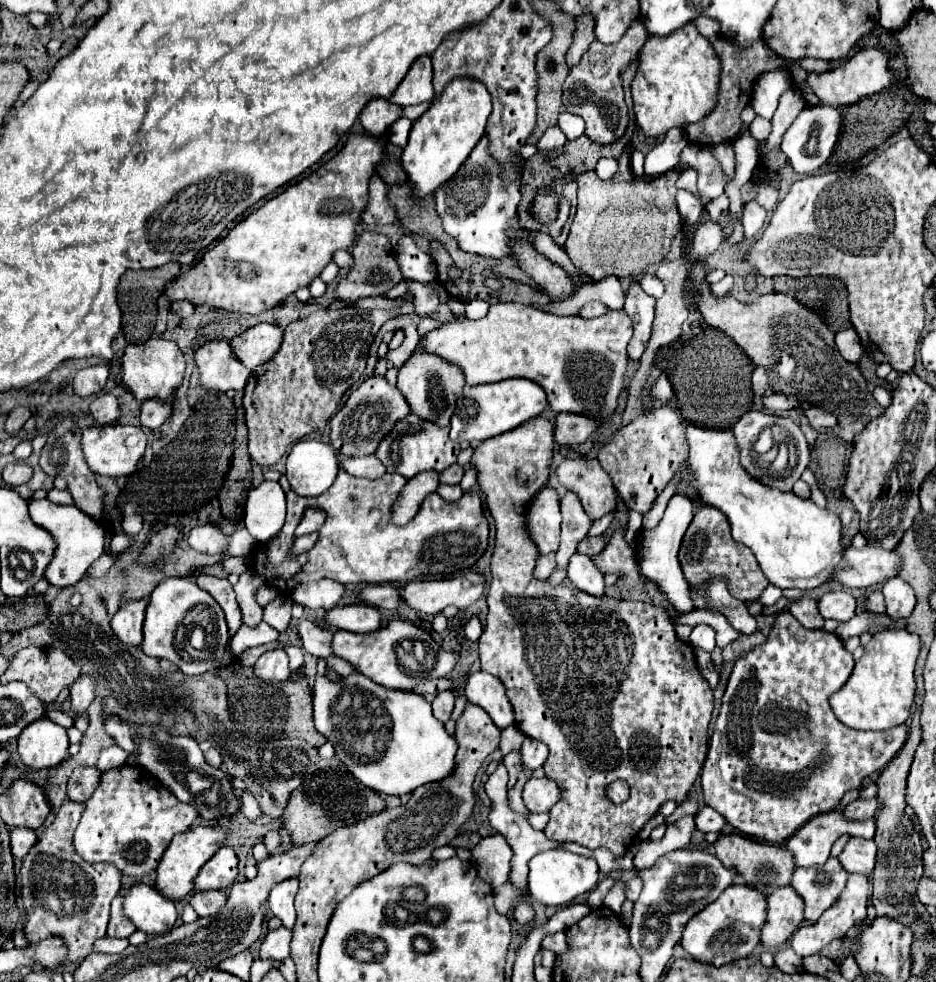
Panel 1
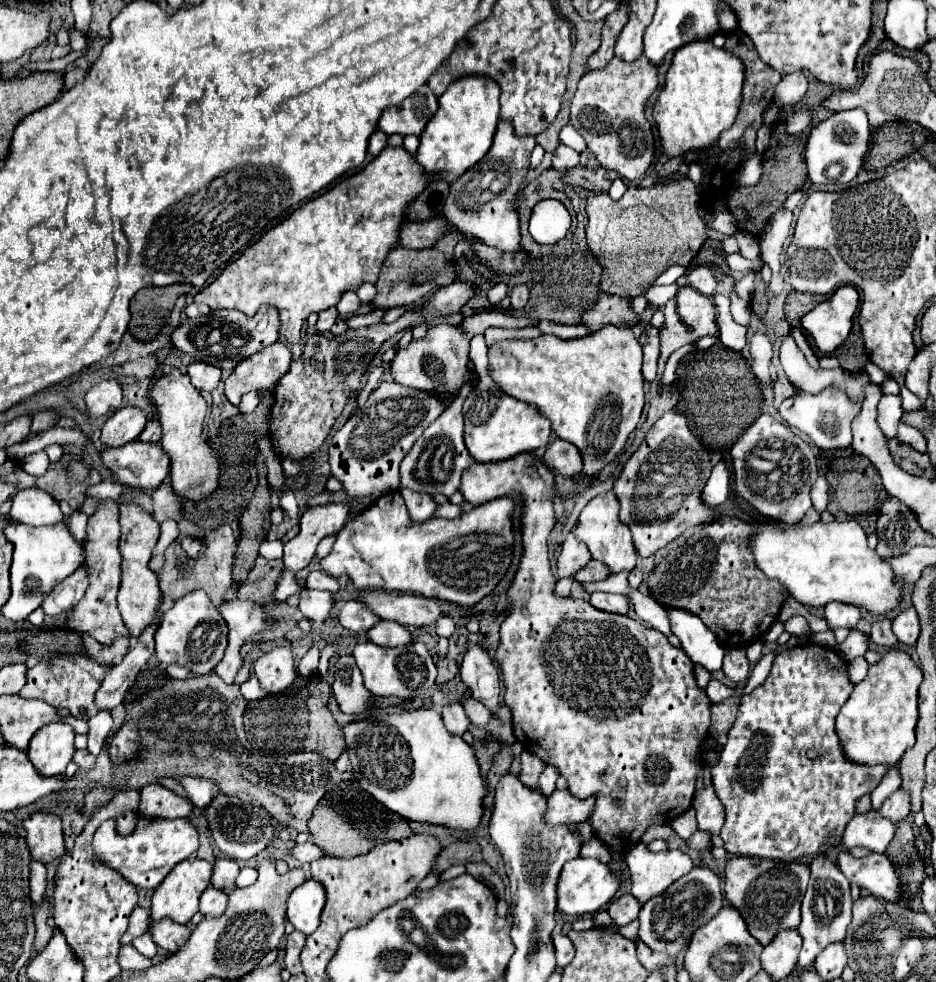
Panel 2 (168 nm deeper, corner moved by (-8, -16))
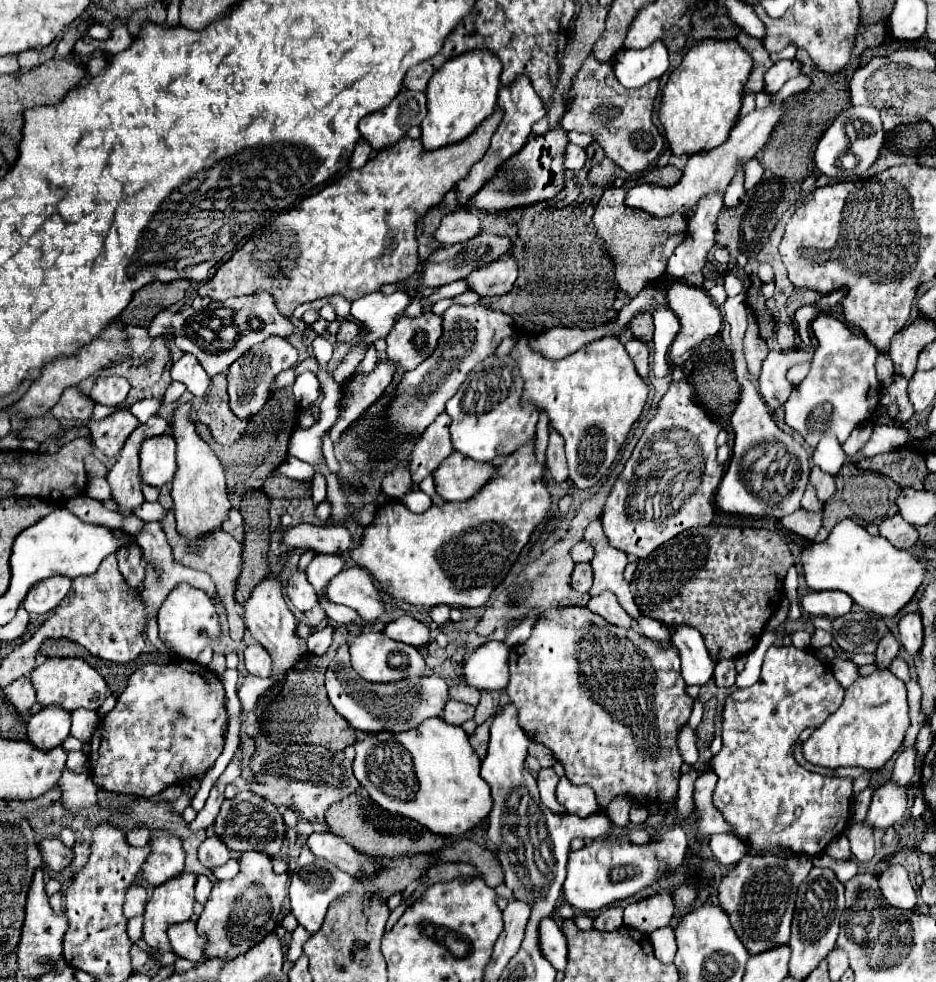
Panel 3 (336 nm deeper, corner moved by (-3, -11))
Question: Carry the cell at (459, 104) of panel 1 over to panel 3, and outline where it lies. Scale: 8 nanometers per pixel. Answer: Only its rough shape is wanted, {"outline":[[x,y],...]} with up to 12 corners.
{"outline":[[490,51],[444,63],[428,83],[422,147],[472,135],[496,109]]}

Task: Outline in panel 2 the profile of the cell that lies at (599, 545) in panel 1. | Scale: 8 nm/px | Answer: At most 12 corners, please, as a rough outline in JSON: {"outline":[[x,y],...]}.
{"outline":[[591,560],[587,568],[575,574],[583,586],[587,582],[605,580],[607,566]]}

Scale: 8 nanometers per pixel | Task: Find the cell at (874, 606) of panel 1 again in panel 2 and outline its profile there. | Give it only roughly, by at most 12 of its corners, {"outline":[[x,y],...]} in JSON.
{"outline":[[887,618],[873,622],[871,642],[897,648],[899,640]]}

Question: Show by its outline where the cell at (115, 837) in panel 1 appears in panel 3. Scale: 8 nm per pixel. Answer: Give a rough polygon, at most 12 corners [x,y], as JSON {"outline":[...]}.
{"outline":[[156,831],[142,877],[152,887],[184,871],[178,835]]}

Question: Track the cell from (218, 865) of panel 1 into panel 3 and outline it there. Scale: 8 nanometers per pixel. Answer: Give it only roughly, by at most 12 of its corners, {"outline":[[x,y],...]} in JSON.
{"outline":[[210,831],[198,859],[216,869],[230,859],[230,849]]}

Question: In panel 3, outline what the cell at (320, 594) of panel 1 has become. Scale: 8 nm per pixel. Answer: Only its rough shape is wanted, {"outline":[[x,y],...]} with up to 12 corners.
{"outline":[[292,571],[288,597],[304,613],[318,601],[302,571]]}

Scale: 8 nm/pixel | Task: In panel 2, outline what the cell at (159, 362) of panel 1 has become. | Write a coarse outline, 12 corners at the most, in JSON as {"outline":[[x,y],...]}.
{"outline":[[187,374],[155,380],[151,398],[177,496],[201,502],[219,456],[201,438],[207,404]]}

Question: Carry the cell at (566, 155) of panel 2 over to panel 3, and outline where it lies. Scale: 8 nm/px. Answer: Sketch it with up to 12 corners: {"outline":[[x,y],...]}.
{"outline":[[568,145],[564,165],[568,169],[582,169],[586,151],[578,145]]}

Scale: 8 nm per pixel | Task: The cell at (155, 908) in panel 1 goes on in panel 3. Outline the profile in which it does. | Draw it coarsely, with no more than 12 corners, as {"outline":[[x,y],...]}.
{"outline":[[194,921],[168,927],[172,951],[200,961],[204,939]]}

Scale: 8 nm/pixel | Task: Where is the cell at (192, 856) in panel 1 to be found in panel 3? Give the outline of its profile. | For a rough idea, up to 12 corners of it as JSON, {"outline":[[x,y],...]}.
{"outline":[[194,873],[158,885],[144,911],[144,941],[172,965],[166,929],[192,917]]}

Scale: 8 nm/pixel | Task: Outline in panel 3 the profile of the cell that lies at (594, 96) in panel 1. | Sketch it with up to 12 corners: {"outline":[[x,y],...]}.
{"outline":[[586,59],[560,121],[626,173],[662,151],[658,81],[630,91]]}

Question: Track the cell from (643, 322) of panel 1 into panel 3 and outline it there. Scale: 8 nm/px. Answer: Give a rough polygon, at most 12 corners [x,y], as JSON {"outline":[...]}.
{"outline":[[630,339],[630,353],[640,377],[648,377],[650,349],[640,339]]}

